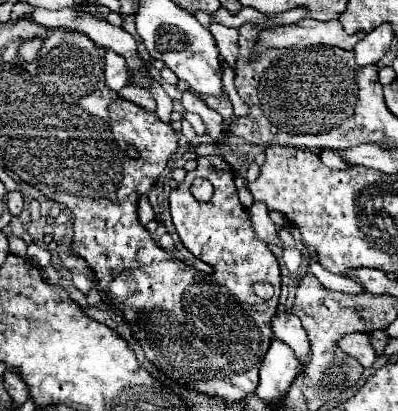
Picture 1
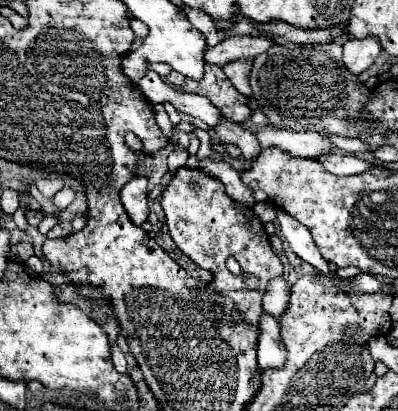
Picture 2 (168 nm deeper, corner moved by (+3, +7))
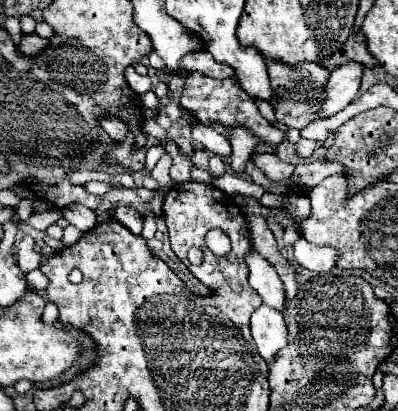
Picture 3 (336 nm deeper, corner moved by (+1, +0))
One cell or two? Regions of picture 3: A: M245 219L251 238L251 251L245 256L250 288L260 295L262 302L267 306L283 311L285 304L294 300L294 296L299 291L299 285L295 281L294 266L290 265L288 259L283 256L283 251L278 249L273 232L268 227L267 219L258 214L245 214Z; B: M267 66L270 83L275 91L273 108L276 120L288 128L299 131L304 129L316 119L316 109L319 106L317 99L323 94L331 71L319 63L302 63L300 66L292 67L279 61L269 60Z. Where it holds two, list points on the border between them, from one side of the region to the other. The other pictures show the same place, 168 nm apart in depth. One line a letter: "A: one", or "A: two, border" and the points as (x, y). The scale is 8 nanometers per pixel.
A: two, border (251, 248), (256, 250), (275, 270), (281, 280), (286, 303)
B: one

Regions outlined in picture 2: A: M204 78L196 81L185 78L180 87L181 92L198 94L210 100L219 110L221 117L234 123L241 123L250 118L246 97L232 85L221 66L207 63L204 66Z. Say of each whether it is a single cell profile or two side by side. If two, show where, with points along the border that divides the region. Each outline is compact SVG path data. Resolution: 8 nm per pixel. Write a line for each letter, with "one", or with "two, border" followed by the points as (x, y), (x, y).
A: one

